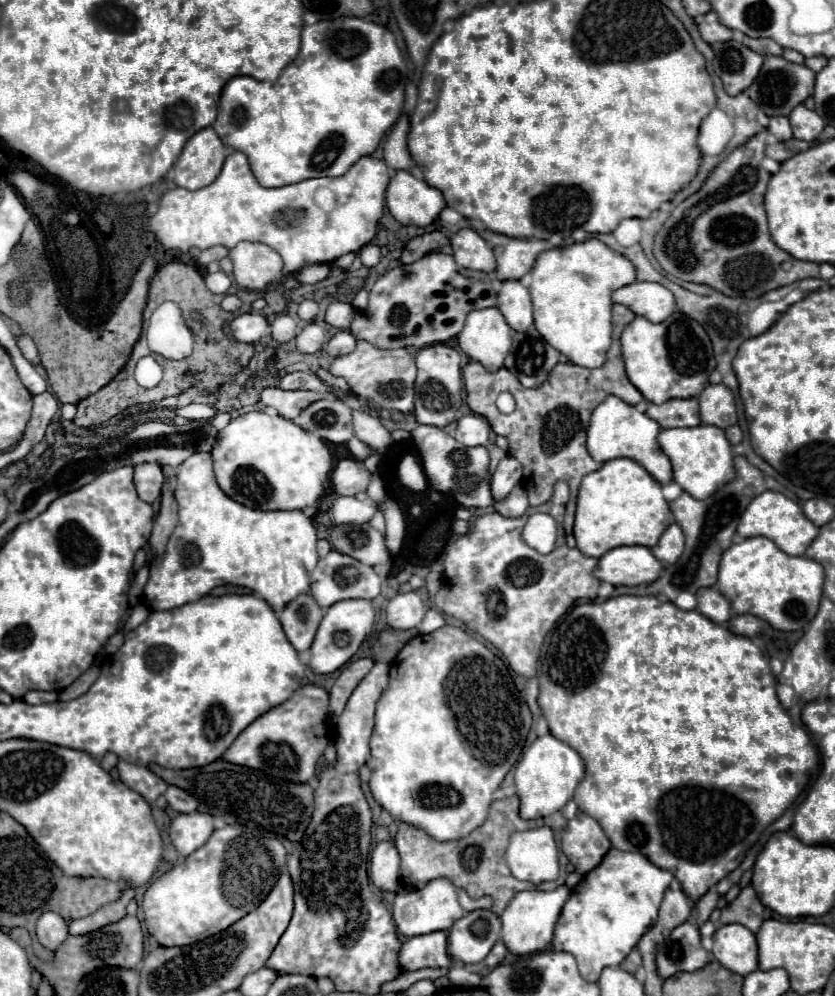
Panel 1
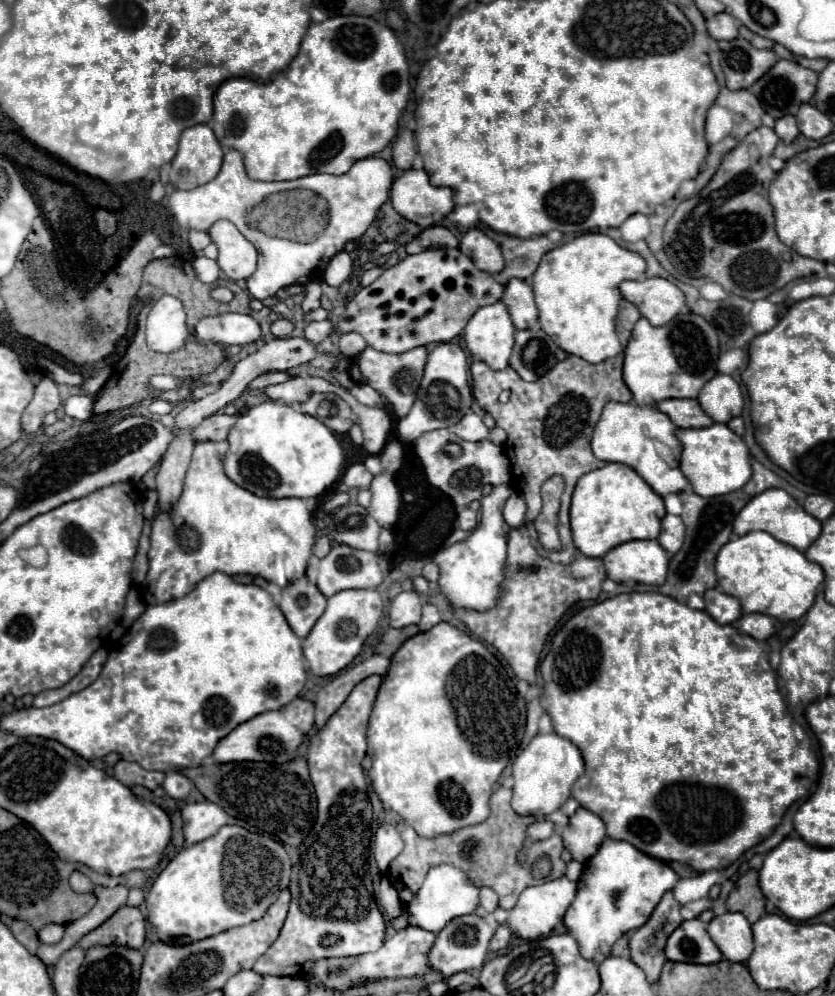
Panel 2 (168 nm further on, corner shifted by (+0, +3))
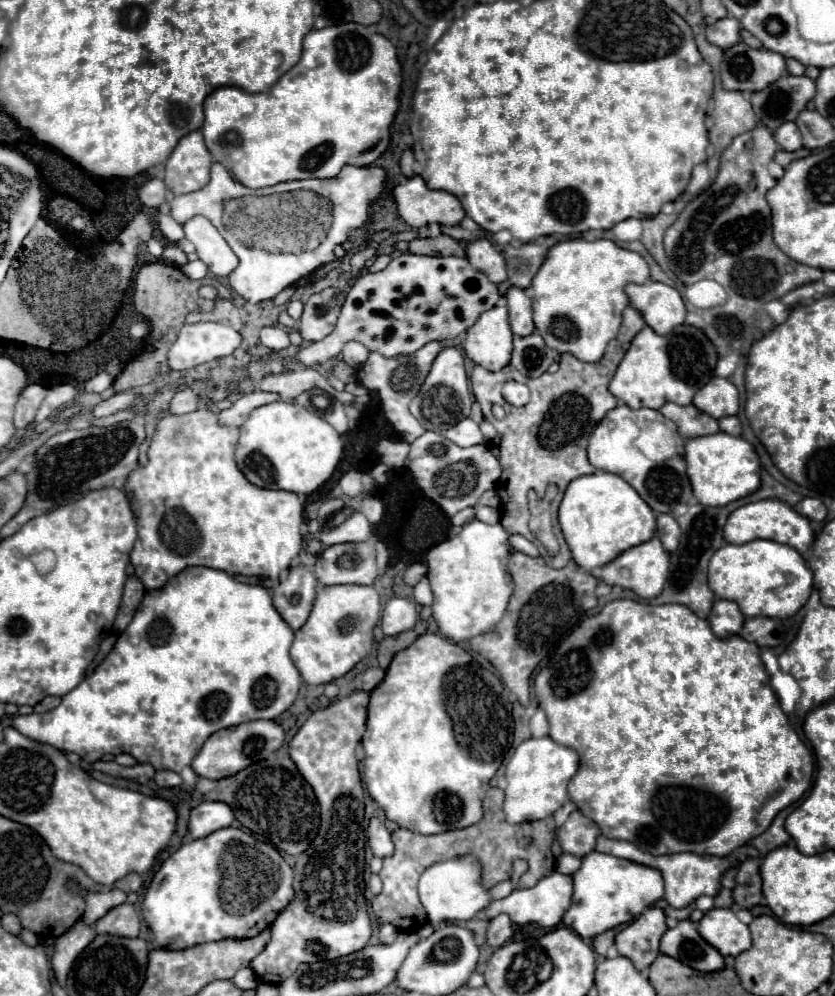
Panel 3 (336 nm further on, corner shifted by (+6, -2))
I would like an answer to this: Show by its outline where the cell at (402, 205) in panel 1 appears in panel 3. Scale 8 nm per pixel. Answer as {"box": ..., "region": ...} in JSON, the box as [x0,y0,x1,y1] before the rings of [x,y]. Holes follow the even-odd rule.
{"box":[393,177,465,229],"region":[[[411,177],[393,189],[399,215],[413,229],[427,223],[439,223],[445,227],[455,227],[465,219],[465,209],[457,197],[447,191],[433,191],[425,185],[421,177]]]}

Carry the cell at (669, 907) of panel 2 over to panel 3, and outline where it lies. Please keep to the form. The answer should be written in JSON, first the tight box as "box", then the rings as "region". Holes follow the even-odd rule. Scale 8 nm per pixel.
{"box":[615,907,665,971],"region":[[[649,907],[615,935],[615,947],[619,955],[629,957],[643,971],[657,959],[659,941],[665,931],[665,913],[659,907]]]}

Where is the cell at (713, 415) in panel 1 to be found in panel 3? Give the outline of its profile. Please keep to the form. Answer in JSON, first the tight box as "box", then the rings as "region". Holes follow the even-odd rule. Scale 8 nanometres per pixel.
{"box":[693,377,739,417],"region":[[[713,377],[705,387],[699,389],[699,393],[693,397],[693,405],[715,417],[727,417],[727,415],[737,415],[739,411],[739,393],[737,387],[723,379],[723,377]]]}

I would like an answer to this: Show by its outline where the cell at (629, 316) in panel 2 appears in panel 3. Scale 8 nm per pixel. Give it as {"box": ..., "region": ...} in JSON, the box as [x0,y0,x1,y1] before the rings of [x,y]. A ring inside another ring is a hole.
{"box":[471,307,645,567],"region":[[[627,307],[623,313],[623,325],[619,329],[619,335],[609,343],[607,353],[603,355],[601,361],[597,361],[599,365],[585,363],[585,361],[579,361],[577,357],[573,357],[571,353],[563,353],[561,361],[559,361],[559,371],[543,373],[541,377],[535,377],[535,379],[517,373],[517,369],[509,367],[509,365],[497,373],[487,371],[481,365],[475,365],[475,369],[471,373],[471,387],[483,409],[483,415],[497,429],[497,437],[493,441],[491,451],[503,467],[503,473],[497,481],[495,491],[501,501],[501,525],[505,527],[505,531],[509,535],[527,531],[527,491],[533,489],[537,493],[537,497],[543,497],[549,483],[555,483],[559,489],[557,499],[553,503],[553,521],[555,521],[555,535],[559,539],[561,549],[557,555],[549,557],[549,563],[553,567],[565,567],[571,561],[571,551],[569,551],[569,547],[561,535],[561,529],[557,525],[557,519],[555,519],[557,505],[563,497],[563,491],[567,489],[567,485],[573,479],[577,479],[581,475],[597,473],[597,469],[587,459],[587,441],[589,441],[589,435],[593,433],[593,429],[597,427],[597,423],[603,419],[603,415],[607,411],[611,411],[613,407],[617,407],[617,401],[609,393],[607,385],[609,385],[619,361],[623,359],[625,351],[629,349],[633,337],[643,327],[645,327],[643,317],[633,307]],[[509,379],[523,381],[529,385],[531,401],[525,407],[513,407],[501,397],[501,387]],[[495,403],[507,411],[507,417],[503,421],[495,419],[491,413],[491,407]]]}

